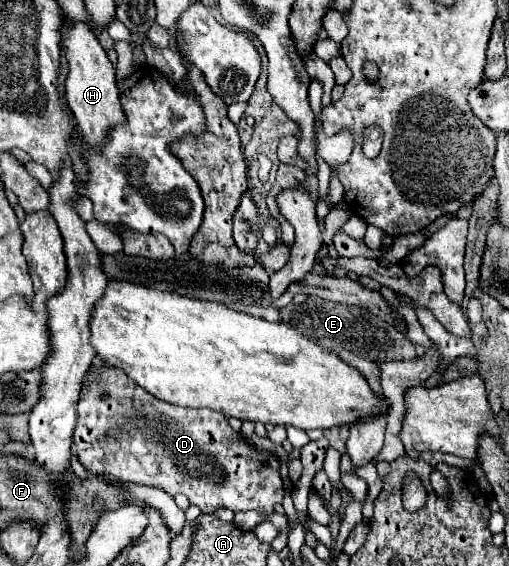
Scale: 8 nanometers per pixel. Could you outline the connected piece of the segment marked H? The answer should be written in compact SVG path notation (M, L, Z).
M63 16L61 26L61 46L65 50L65 60L69 64L67 80L65 80L65 96L67 104L79 124L79 130L91 148L101 148L107 136L107 130L125 122L123 110L119 104L119 90L115 82L115 68L109 62L103 46L97 36L91 32L85 22L67 22Z

